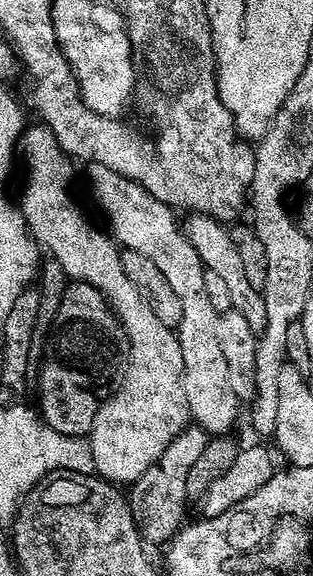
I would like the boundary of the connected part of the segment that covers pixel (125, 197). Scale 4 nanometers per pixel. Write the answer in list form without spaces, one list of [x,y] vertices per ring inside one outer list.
[[[90,163],[90,187],[100,210],[110,222],[113,238],[123,248],[140,253],[172,285],[172,293],[180,301],[180,321],[176,334],[180,341],[180,353],[184,353],[184,393],[188,397],[190,418],[197,426],[206,430],[207,436],[226,437],[231,434],[238,419],[240,400],[232,389],[228,377],[228,365],[220,349],[216,325],[220,314],[212,309],[206,284],[207,270],[202,266],[196,249],[187,241],[180,230],[180,223],[174,220],[175,212],[152,193],[145,191],[136,181],[108,169],[108,165]]]

